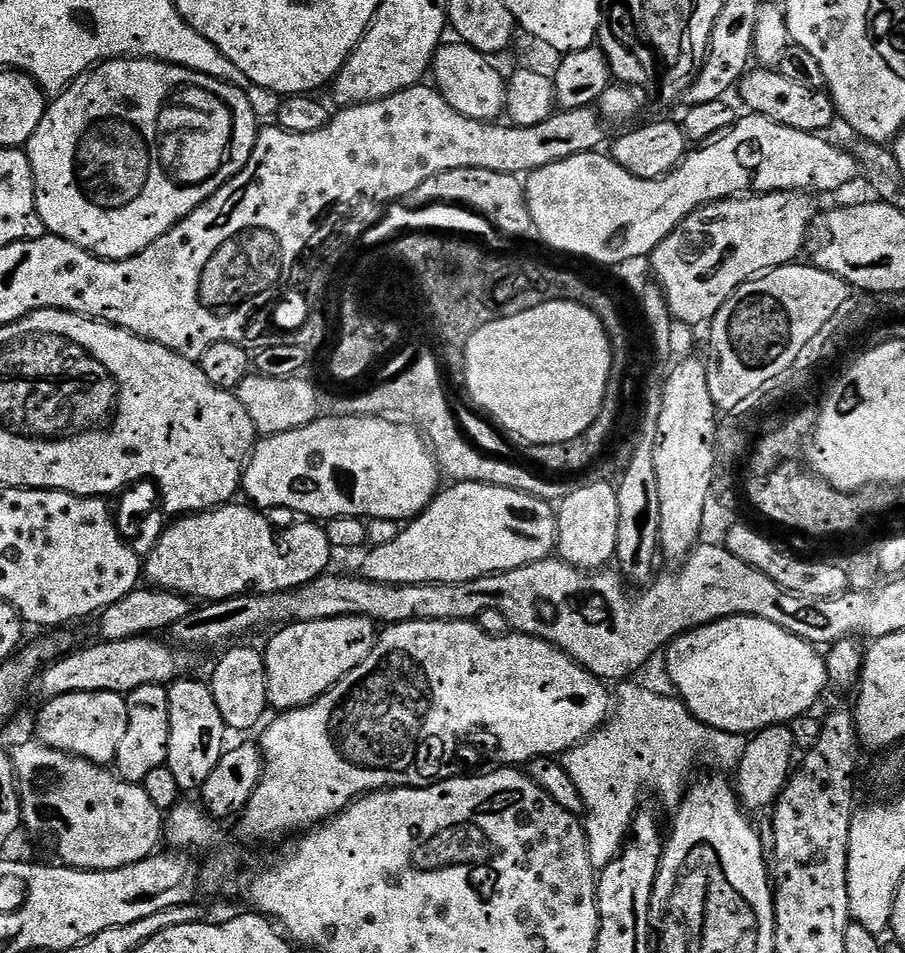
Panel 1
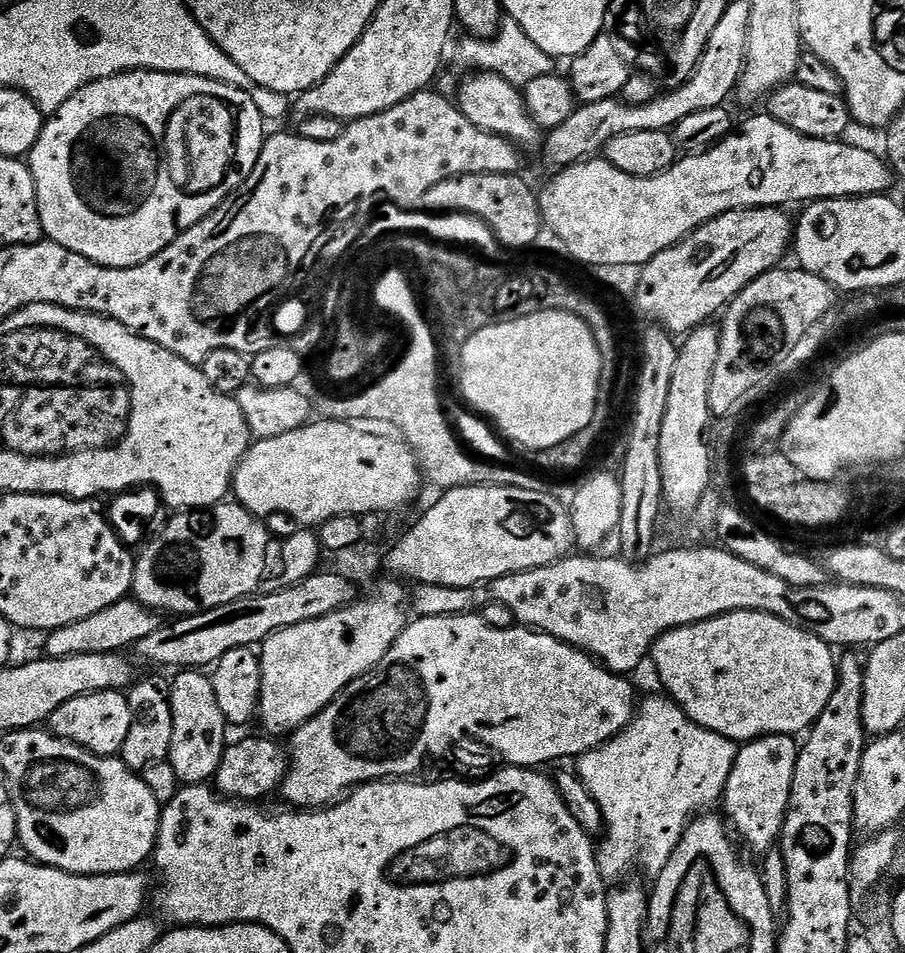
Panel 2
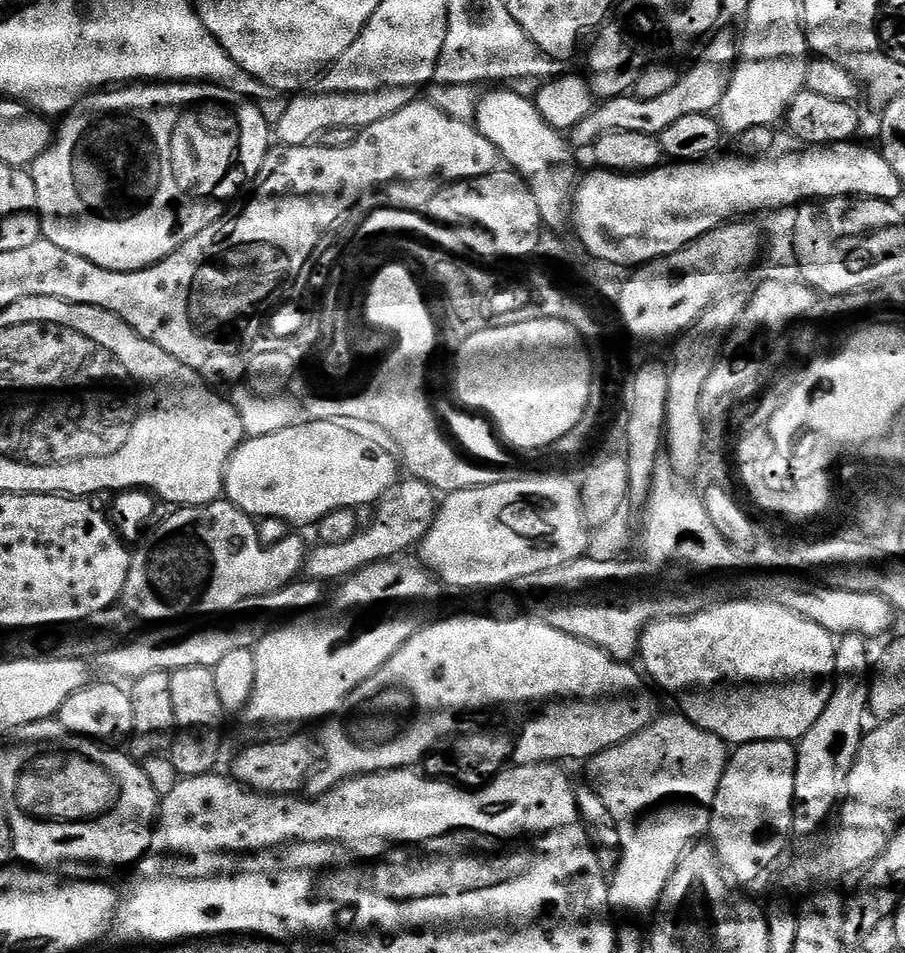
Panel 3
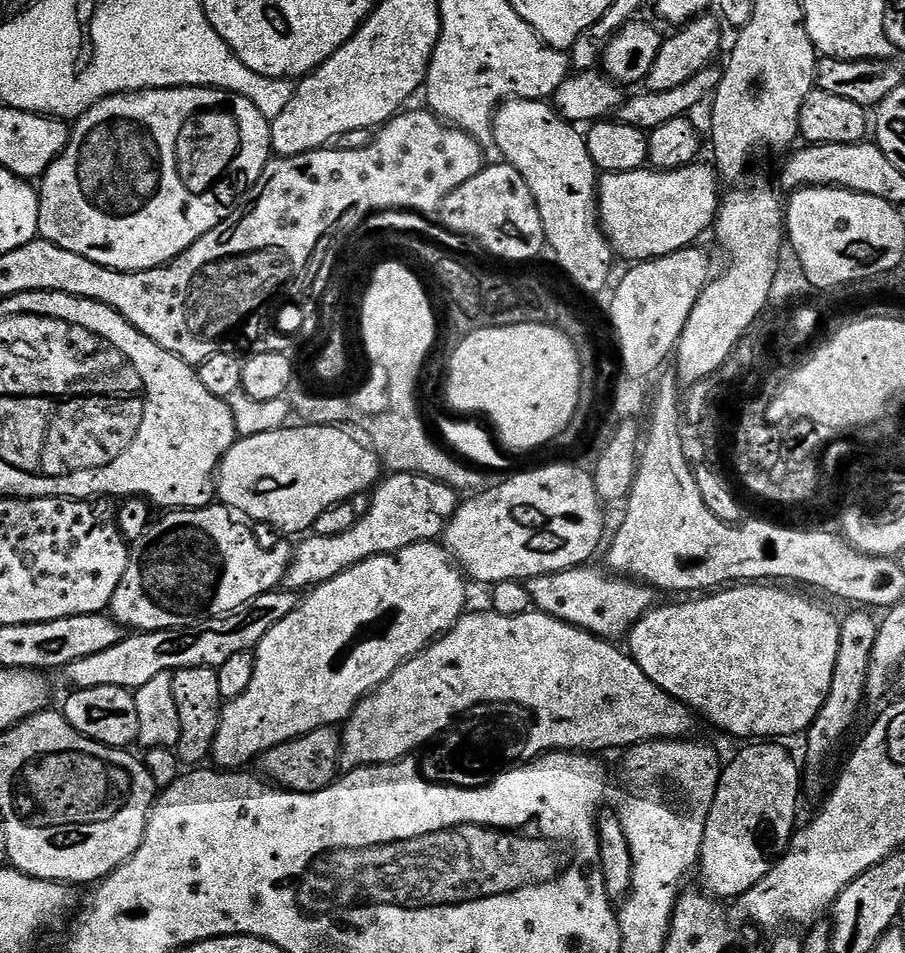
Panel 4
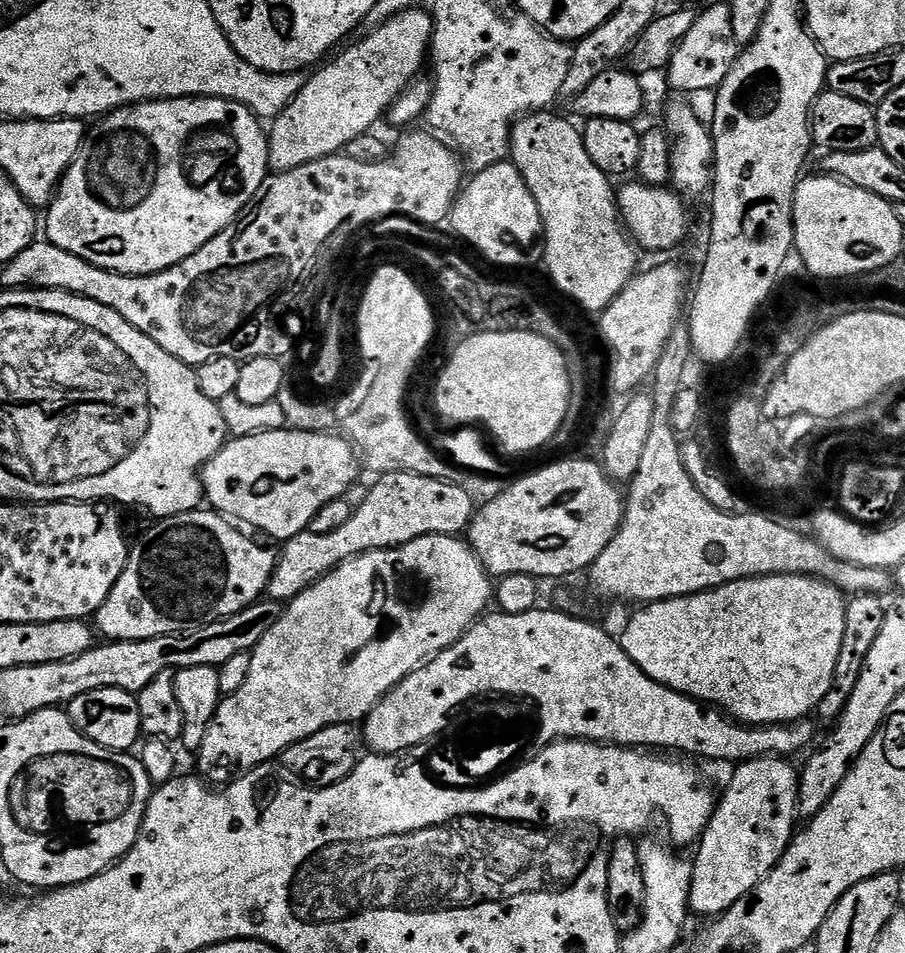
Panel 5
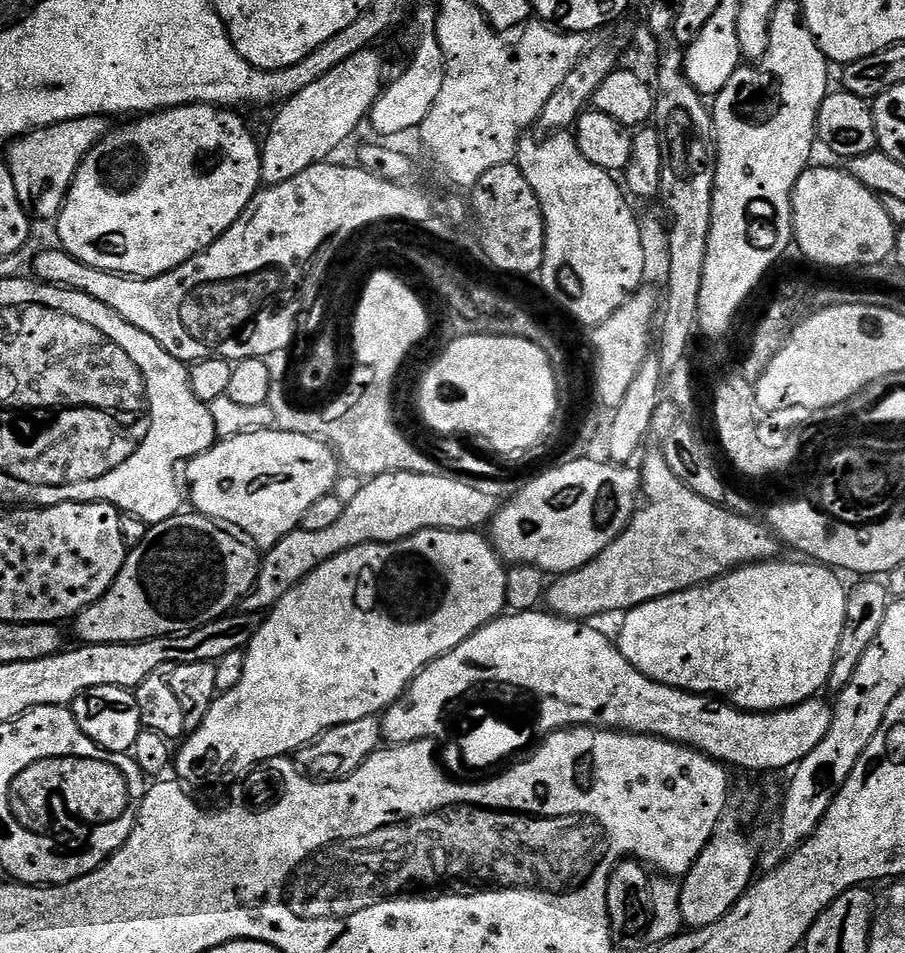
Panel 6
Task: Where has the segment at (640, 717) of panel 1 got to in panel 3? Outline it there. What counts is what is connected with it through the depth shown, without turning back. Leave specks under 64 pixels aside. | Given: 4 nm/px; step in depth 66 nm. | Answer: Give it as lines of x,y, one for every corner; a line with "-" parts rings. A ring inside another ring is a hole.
683,714
675,715
657,715
650,726
626,738
626,742
618,742
618,746
610,746
610,750
602,750
586,764
587,783
610,810
614,826
618,826
620,860
608,881
608,907
615,911
617,908
620,912
651,913
659,905
660,895
678,862
710,826
714,794
718,794
730,748
722,738
702,730

